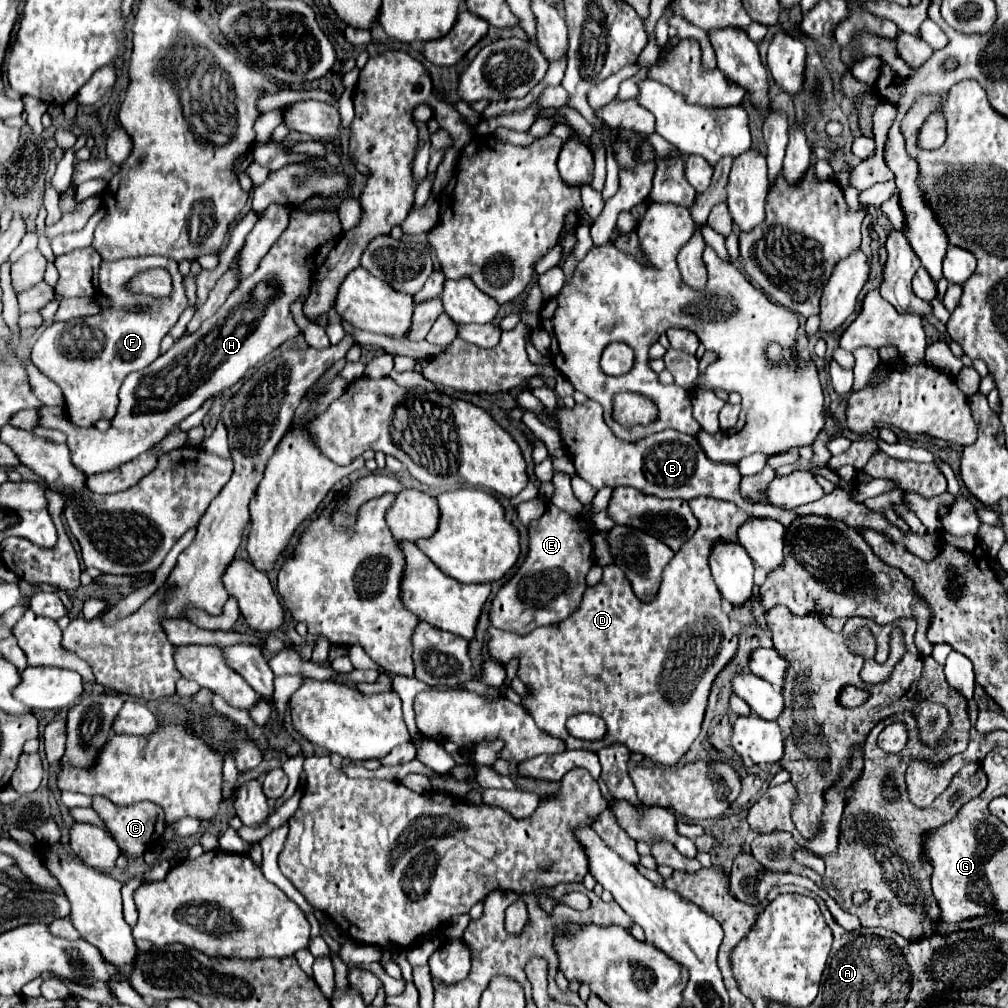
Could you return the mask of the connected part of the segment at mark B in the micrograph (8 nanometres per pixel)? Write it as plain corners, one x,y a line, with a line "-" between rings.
541,386
531,390
533,396
543,404
545,412
551,414
557,422
557,432
563,442
571,450
571,460
577,468
577,474
587,480
597,490
603,486
633,486
645,494
653,494
659,498
683,498
691,500
697,496
709,496
717,500
731,500
739,504
747,512
755,512
757,517
769,517
785,526
801,518
797,512
787,512
770,505
752,504
741,498
739,494
739,480
741,474
735,466
729,464
715,464
703,456
697,440
689,434
679,434
675,430
663,430
651,434
639,442
625,442
617,438
609,426
603,422
601,408
593,400
583,404
575,404
567,408
557,402
557,396
551,388

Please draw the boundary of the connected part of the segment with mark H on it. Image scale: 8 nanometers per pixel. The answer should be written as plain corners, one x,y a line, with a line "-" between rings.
295,208
287,230
263,256
257,270
239,282
211,318
207,318
197,332
177,340
171,350
159,356
159,360
127,376
119,392
121,402
117,414
107,432
99,432
97,428
77,428
63,414
63,408
51,406
39,410
41,426
53,426
67,434
71,462
85,476
109,472
147,452
183,418
199,410
205,400
229,390
249,368
259,364
283,342
303,332
295,324
289,308
297,300
307,300
313,286
313,274
323,266
329,250
339,242
341,234
341,220
335,208
317,208
313,212

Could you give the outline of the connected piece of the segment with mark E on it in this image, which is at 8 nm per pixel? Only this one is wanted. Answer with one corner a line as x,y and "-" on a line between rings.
547,502
545,514
529,524
529,554
515,576
499,590
491,604
491,624
499,630
529,634
543,624
557,624
579,608
587,588
585,576
595,564
591,534
575,516

